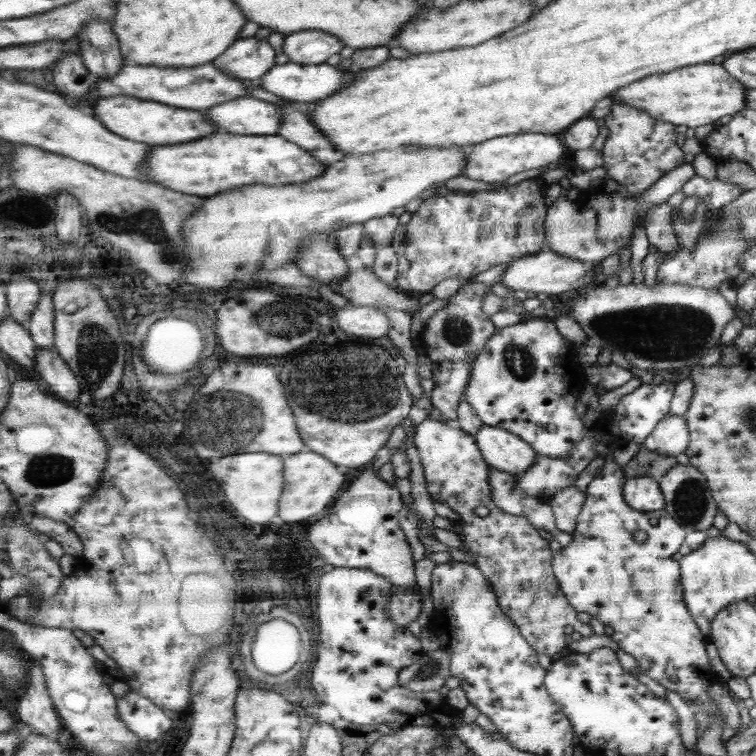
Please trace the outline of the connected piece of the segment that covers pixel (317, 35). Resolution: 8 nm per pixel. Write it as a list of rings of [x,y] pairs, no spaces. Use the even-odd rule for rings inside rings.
[[[307,30],[286,34],[282,45],[289,60],[298,64],[320,64],[344,47],[336,35]]]

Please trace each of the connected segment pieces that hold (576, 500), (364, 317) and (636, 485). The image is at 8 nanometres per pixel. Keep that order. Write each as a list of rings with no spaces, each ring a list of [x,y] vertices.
[[[574,483],[554,495],[549,505],[552,508],[554,518],[556,518],[558,530],[570,536],[574,534],[584,497],[584,492],[580,492]]]
[[[348,303],[338,310],[336,320],[344,332],[352,332],[370,340],[380,338],[390,330],[389,316],[378,307]]]
[[[653,477],[628,479],[624,486],[625,500],[639,511],[655,511],[665,508],[665,495],[660,492]]]

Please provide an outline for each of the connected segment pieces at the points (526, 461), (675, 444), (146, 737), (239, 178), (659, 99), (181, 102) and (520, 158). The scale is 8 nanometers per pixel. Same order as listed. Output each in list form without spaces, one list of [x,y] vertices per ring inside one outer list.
[[[483,424],[473,437],[489,466],[502,472],[522,474],[537,462],[537,451],[529,441],[506,429]]]
[[[669,413],[657,424],[642,446],[660,455],[678,455],[689,447],[689,425],[684,415]]]
[[[132,690],[120,697],[118,708],[130,731],[144,741],[158,741],[172,728],[173,717],[140,692]]]
[[[228,131],[216,132],[193,143],[154,146],[144,171],[152,182],[163,187],[196,196],[214,196],[252,184],[302,184],[317,179],[328,165],[316,160],[299,144],[280,135],[241,135]]]
[[[708,62],[646,76],[629,87],[618,89],[610,98],[617,104],[638,107],[653,118],[696,129],[699,126],[715,124],[722,116],[734,116],[745,111],[748,108],[747,96],[748,89],[740,84],[735,76],[730,76],[724,64]]]
[[[127,64],[122,72],[118,72],[118,76],[110,78],[110,82],[122,88],[124,95],[136,96],[144,100],[156,100],[161,104],[180,108],[206,110],[213,106],[230,102],[230,100],[236,101],[244,96],[250,97],[250,92],[241,81],[234,79],[234,77],[229,77],[213,64],[178,68],[158,68],[158,66]]]
[[[522,133],[506,135],[498,139],[486,140],[469,145],[469,160],[462,175],[472,180],[482,180],[485,183],[504,181],[513,174],[532,169],[547,168],[552,163],[560,163],[564,154],[565,143],[560,135],[538,133]]]

